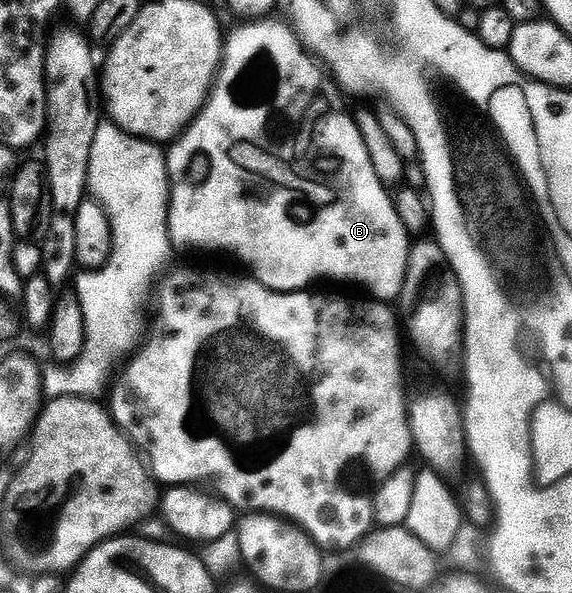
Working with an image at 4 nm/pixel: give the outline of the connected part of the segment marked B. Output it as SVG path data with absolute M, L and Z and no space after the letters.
M261 17L261 18L259 18L259 19L254 19L254 20L251 20L251 21L244 21L244 22L241 22L241 24L242 24L242 25L241 25L241 27L236 27L236 28L234 28L234 29L233 29L233 31L232 31L232 32L230 32L230 33L229 33L229 32L227 32L227 35L226 35L226 38L225 38L225 40L224 40L224 53L223 53L223 55L221 55L221 57L220 57L220 70L219 70L219 71L217 71L217 72L216 72L216 81L215 81L215 83L213 83L213 84L212 84L212 92L210 92L210 93L209 93L209 94L208 94L208 100L207 100L207 101L206 101L206 102L205 102L205 103L204 103L204 108L202 108L202 110L201 110L201 111L200 111L200 112L198 112L198 113L197 113L197 114L196 114L196 119L195 119L195 121L193 121L193 123L191 123L191 125L190 125L190 126L188 126L188 128L187 128L187 129L185 129L185 130L184 130L184 132L182 132L182 134L181 134L181 135L179 135L179 136L178 136L178 138L176 138L176 140L175 140L175 141L174 141L174 142L173 142L173 143L172 143L172 144L171 144L171 146L169 146L169 147L168 147L168 148L167 148L167 151L166 151L166 172L167 172L167 177L168 177L168 182L169 182L169 184L170 184L170 198L169 198L169 201L168 201L168 237L169 237L169 239L171 239L171 241L172 241L172 245L173 245L173 248L176 248L176 249L180 249L180 247L189 247L189 249L190 249L190 250L192 250L192 251L225 251L225 253L226 253L226 254L228 254L228 255L233 255L233 257L234 257L234 258L236 258L236 259L237 259L237 261L238 261L238 262L240 262L240 263L241 263L241 265L242 265L242 266L244 266L244 267L241 267L241 268L244 268L244 269L246 269L246 271L247 271L247 274L249 274L249 275L251 275L251 276L252 276L252 278L254 278L254 279L256 279L256 280L258 280L258 282L260 282L260 283L261 283L261 284L262 284L262 285L266 285L266 286L267 286L267 287L269 287L269 288L270 288L270 289L274 289L274 290L275 290L275 291L307 291L307 290L309 290L309 288L311 288L311 287L312 287L312 286L313 286L313 285L320 285L320 284L316 284L316 283L320 283L320 282L322 282L322 281L323 281L323 279L329 279L329 281L330 281L330 282L332 282L332 283L353 283L353 285L354 285L354 286L356 286L356 287L361 287L361 289L362 289L362 290L364 290L364 291L361 291L361 292L364 292L364 293L367 293L367 294L368 294L368 295L369 295L369 296L371 296L371 298L374 298L374 299L378 299L378 300L380 300L380 302L382 302L382 303L387 303L387 304L391 304L391 303L392 303L392 302L393 302L393 300L392 300L392 299L396 299L396 298L398 298L398 297L399 297L399 295L401 295L401 296L403 296L403 295L404 295L404 294L405 294L405 289L404 289L404 282L406 282L406 281L407 281L407 280L408 280L408 258L409 258L409 257L410 257L410 253L411 253L411 252L412 252L412 245L413 245L413 240L412 240L412 239L411 239L411 238L410 238L410 232L409 232L409 231L408 231L408 230L407 230L407 229L406 229L406 225L402 225L402 217L398 217L398 209L397 209L397 208L396 208L396 200L395 200L395 198L393 198L393 196L392 196L392 195L391 195L391 194L390 194L390 191L389 191L389 188L388 188L388 187L387 187L387 186L386 186L386 185L385 185L385 184L384 184L384 182L382 182L382 180L381 180L381 179L380 179L380 178L379 178L379 177L378 177L378 173L374 173L374 165L373 165L373 164L371 164L371 162L370 162L370 153L369 153L369 152L368 152L368 150L367 150L367 149L366 149L366 141L365 141L365 140L364 140L364 138L363 138L363 137L362 137L362 133L361 133L361 132L360 132L360 130L359 130L359 129L358 129L358 125L357 125L357 124L356 124L356 120L355 120L355 118L353 118L353 116L352 116L352 115L351 115L351 114L349 114L349 115L347 115L347 113L346 113L346 112L344 112L344 107L343 107L343 105L342 105L342 104L340 104L340 99L341 99L341 96L340 96L340 95L339 95L339 94L337 94L337 91L338 91L338 87L337 87L337 84L336 84L336 83L335 83L335 82L333 82L333 80L332 80L332 79L331 79L331 78L329 78L329 76L328 76L328 75L327 75L327 74L326 74L326 71L325 71L325 68L324 68L324 67L323 67L323 66L321 66L321 64L320 64L320 63L319 63L319 62L317 62L317 60L316 60L316 59L315 59L315 58L313 58L313 56L312 56L312 55L311 55L311 54L308 54L308 53L307 53L307 52L306 52L306 49L305 49L305 47L304 47L304 45L303 45L303 44L302 44L302 43L300 43L300 41L299 41L299 40L298 40L298 38L296 38L296 35L295 35L295 32L294 32L294 31L292 31L292 29L291 29L291 28L290 28L290 27L289 27L289 24L288 24L288 23L287 23L287 22L285 22L285 20L284 20L284 23L283 23L283 21L282 21L282 20L280 20L280 19L272 19L272 18L274 18L274 17Z

